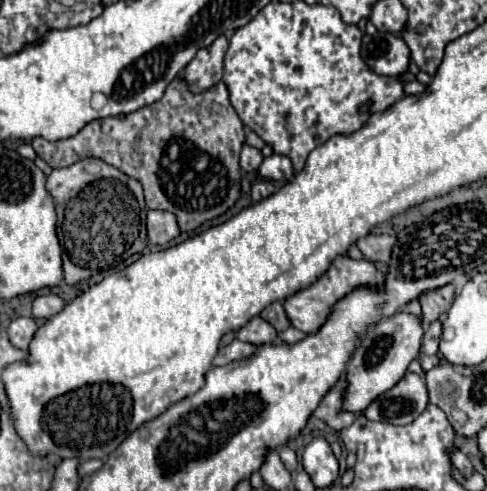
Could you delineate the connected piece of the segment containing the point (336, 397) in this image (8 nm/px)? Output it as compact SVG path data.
M340 380L332 390L330 394L320 402L320 406L316 408L314 416L318 416L320 420L324 420L328 426L332 426L334 430L342 430L346 426L350 426L356 418L356 414L350 414L350 412L344 412L340 414L340 404L342 404L342 392L344 392L344 380Z

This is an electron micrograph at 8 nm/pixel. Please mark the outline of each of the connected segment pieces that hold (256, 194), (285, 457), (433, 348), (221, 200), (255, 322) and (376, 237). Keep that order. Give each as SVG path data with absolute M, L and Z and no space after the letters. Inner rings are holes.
M258 180L258 182L252 184L252 200L254 200L254 202L258 202L258 200L262 200L262 198L274 194L274 192L276 192L276 188L274 188L274 184L268 182L268 180Z
M282 446L282 448L278 448L278 454L280 454L280 458L282 458L284 466L286 466L286 468L288 468L288 470L294 474L294 470L296 470L296 466L298 466L294 450L290 450L288 446Z
M440 320L432 322L426 332L424 332L424 338L422 338L422 352L426 356L434 356L438 352L438 342L440 342L440 334L442 334L442 324Z
M176 78L166 88L164 96L158 102L144 106L138 112L126 114L124 120L104 118L104 132L102 132L102 120L94 120L72 138L64 138L64 140L56 140L56 142L50 142L44 138L34 138L32 146L34 146L36 154L44 162L48 162L52 168L64 168L78 160L94 156L94 158L100 158L106 164L122 170L130 178L136 178L144 186L146 206L172 212L178 218L178 226L182 232L194 232L204 222L210 222L210 220L226 214L240 198L242 172L240 172L238 156L244 146L244 124L242 124L242 120L238 120L234 108L230 106L228 90L226 90L224 82L216 84L214 88L206 90L202 94L192 94L186 88L184 80Z
M254 316L236 332L236 338L248 344L254 344L254 346L262 346L262 344L274 342L278 338L278 332L268 322L264 322L260 316Z
M366 234L356 240L358 250L370 262L388 262L390 260L390 244L394 244L394 238L390 234Z

